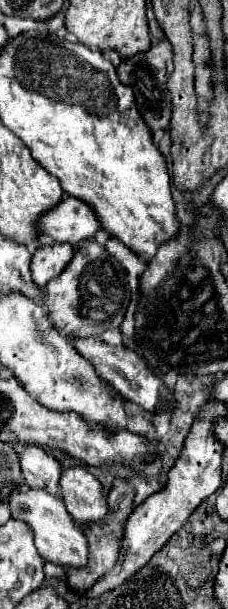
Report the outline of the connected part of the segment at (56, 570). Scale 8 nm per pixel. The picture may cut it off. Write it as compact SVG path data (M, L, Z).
M51 562L44 563L45 576L55 578L59 581L66 582L66 572L63 567L55 565Z

